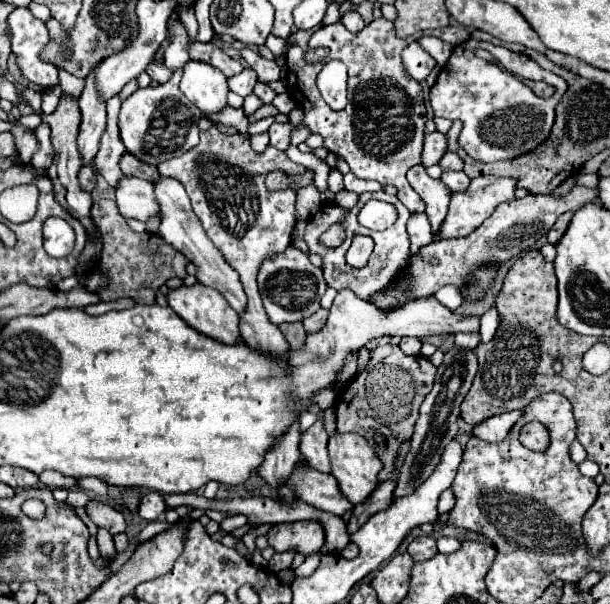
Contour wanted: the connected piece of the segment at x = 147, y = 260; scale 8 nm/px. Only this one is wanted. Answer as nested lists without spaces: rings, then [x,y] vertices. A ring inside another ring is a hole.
[[[99,200],[91,208],[91,216],[103,236],[103,254],[101,254],[101,274],[107,276],[107,286],[97,292],[101,300],[119,300],[131,298],[137,304],[153,304],[155,292],[173,276],[185,278],[187,258],[173,252],[169,244],[163,242],[157,234],[137,234],[129,228],[125,218],[119,214],[115,200]]]

